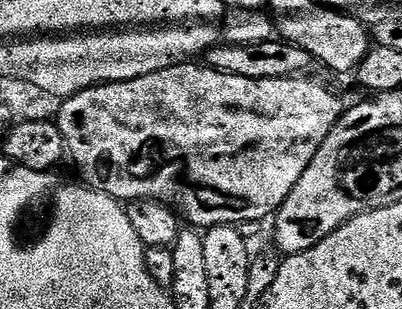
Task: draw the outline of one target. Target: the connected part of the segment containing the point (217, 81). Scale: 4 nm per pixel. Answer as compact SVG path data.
M196 62L176 64L173 68L158 70L154 74L146 74L142 78L123 80L113 84L95 84L93 88L84 88L78 94L67 97L60 108L60 117L55 117L55 124L60 127L60 133L64 139L64 147L67 155L72 156L76 168L80 171L79 179L85 185L99 192L110 194L121 202L135 200L156 200L164 205L174 205L175 211L187 221L191 227L197 230L217 228L223 224L233 226L245 226L255 220L264 220L279 212L282 202L298 186L298 178L306 174L306 166L318 154L322 142L334 130L334 126L341 118L342 107L340 100L324 84L316 80L308 80L307 75L287 76L277 80L251 80L250 78L238 78L229 72L219 72L217 68L201 66Z

